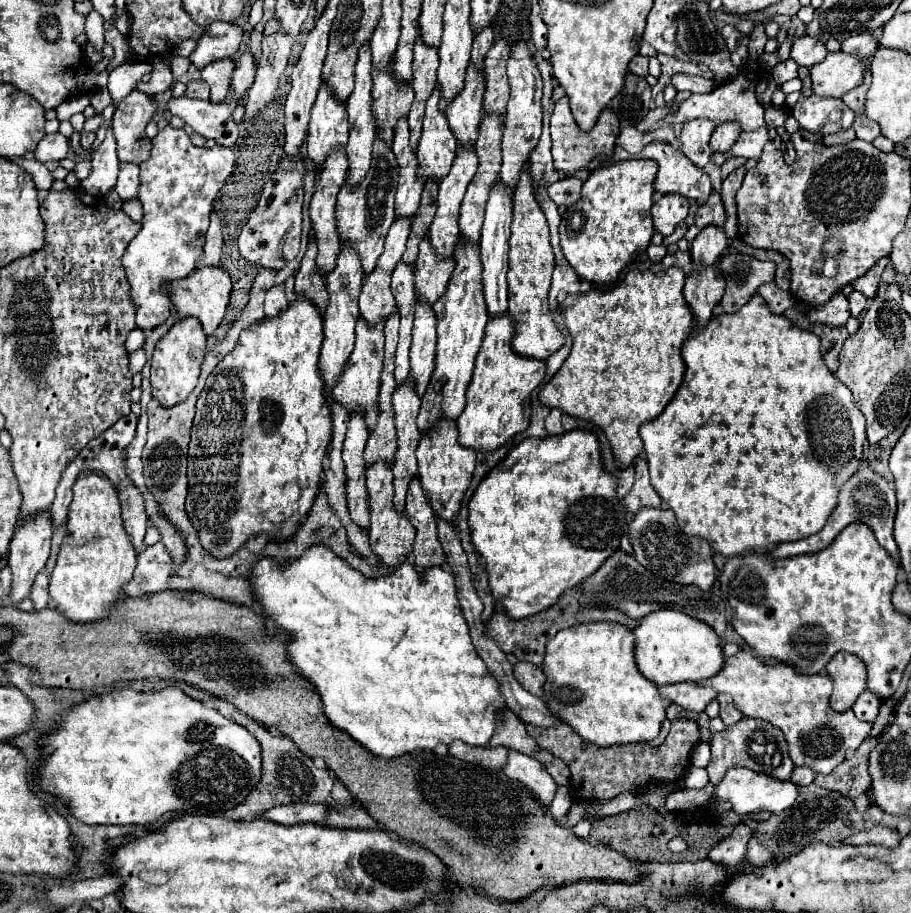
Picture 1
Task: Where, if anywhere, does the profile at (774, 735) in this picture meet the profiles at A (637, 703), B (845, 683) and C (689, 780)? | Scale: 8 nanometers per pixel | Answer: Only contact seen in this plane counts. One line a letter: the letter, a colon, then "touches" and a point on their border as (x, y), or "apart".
A: apart
B: apart
C: touches (707, 774)

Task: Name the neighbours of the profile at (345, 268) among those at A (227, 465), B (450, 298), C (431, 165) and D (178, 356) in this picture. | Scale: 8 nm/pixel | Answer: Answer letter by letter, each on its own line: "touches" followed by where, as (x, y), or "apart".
A: touches (319, 356)
B: apart
C: apart
D: apart

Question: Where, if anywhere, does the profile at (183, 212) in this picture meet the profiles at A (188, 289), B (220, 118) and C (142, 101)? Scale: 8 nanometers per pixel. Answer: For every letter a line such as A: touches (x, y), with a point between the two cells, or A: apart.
A: touches (169, 280)
B: touches (224, 145)
C: touches (149, 152)

